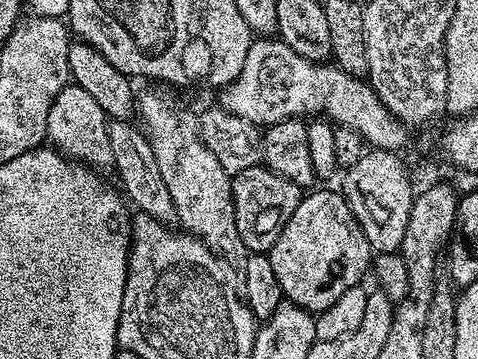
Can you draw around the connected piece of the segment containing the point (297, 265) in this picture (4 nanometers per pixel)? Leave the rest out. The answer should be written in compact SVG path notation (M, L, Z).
M320 189L306 192L302 196L299 207L295 207L295 215L287 219L287 227L283 227L279 239L275 239L275 247L268 251L271 268L279 279L282 298L314 315L331 307L331 303L335 303L335 299L339 299L343 291L351 291L351 287L362 284L366 280L364 277L370 272L375 256L373 248L367 243L367 235L363 235L363 227L359 227L347 203L344 192L332 193L329 189Z

